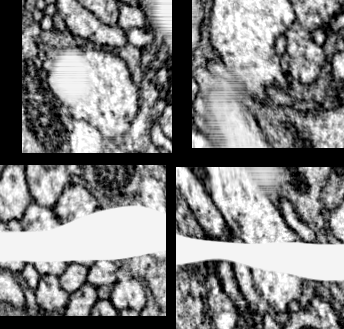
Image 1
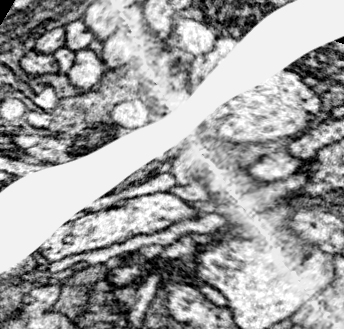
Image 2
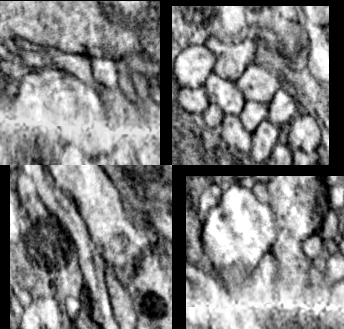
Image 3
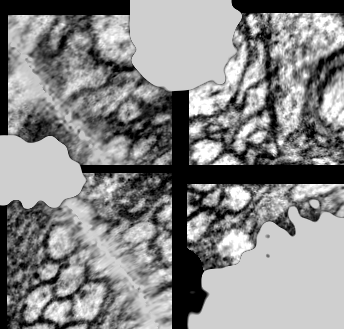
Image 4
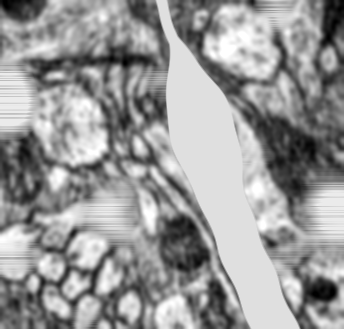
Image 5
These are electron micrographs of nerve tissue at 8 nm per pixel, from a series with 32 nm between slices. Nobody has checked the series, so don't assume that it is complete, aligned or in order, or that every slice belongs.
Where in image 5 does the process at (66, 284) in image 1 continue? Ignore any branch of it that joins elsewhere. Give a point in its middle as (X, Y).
(75, 284)

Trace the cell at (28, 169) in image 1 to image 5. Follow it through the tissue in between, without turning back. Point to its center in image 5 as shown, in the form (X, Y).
(62, 224)

